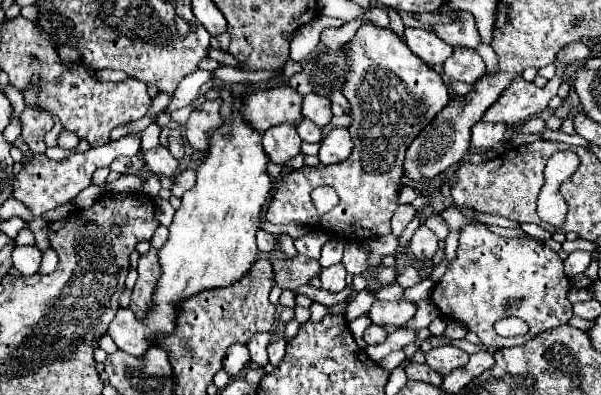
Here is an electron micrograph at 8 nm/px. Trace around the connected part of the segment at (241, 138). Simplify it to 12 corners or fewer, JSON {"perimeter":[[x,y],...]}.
{"perimeter":[[239,113],[211,135],[157,253],[149,313],[107,333],[141,357],[181,301],[257,261],[271,191],[261,133]]}

